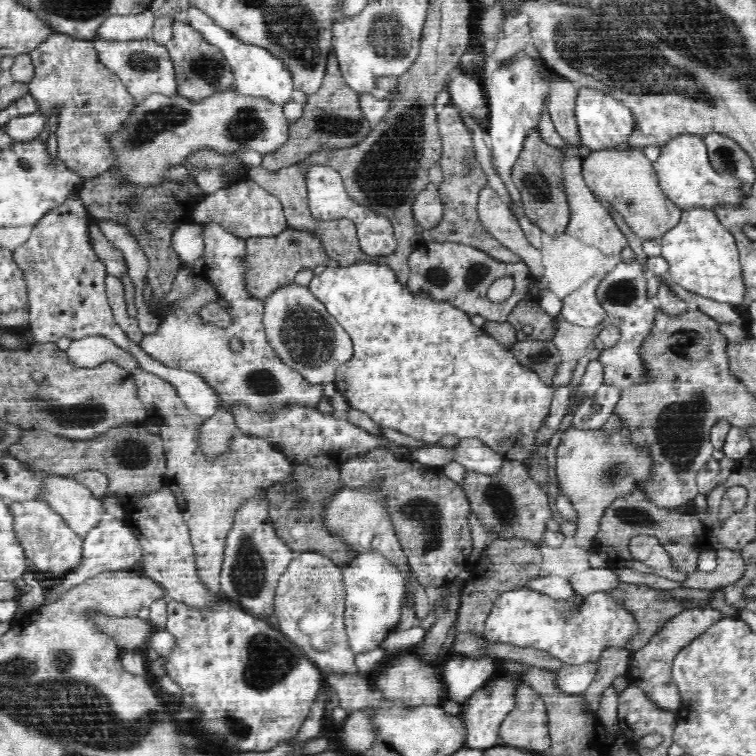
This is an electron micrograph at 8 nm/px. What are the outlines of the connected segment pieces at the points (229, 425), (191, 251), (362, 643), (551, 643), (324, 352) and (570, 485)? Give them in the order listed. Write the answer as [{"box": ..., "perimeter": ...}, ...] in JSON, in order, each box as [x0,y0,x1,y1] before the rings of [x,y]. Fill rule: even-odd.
[{"box":[198,409,238,458],"perimeter":[[[226,409],[205,421],[206,426],[202,426],[202,438],[198,438],[198,442],[202,442],[202,455],[210,454],[210,458],[216,458],[231,446],[231,438],[238,428],[234,416]]]},{"box":[172,222,202,262],"perimeter":[[[187,222],[172,232],[173,247],[183,262],[196,262],[202,256],[202,230],[202,225]]]},{"box":[341,552,405,656],"perimeter":[[[377,552],[356,553],[354,559],[343,565],[341,570],[346,595],[344,625],[348,644],[358,656],[378,648],[387,634],[396,632],[405,599],[405,575]]]},{"box":[483,587,637,665],"perimeter":[[[522,587],[500,594],[485,620],[483,636],[490,643],[506,643],[521,648],[534,648],[550,653],[564,665],[579,665],[598,661],[606,649],[627,650],[628,644],[637,634],[637,617],[625,610],[624,603],[613,598],[612,591],[602,590],[586,597],[576,595],[568,600],[555,600],[534,589]]]},{"box":[263,284,353,385],"perimeter":[[[295,284],[280,286],[264,298],[263,325],[269,345],[282,362],[304,376],[312,385],[327,385],[343,362],[353,355],[353,342],[349,334],[334,320],[326,307],[307,289]]]},{"box":[556,424,652,552],"perimeter":[[[622,424],[614,435],[606,435],[601,428],[592,428],[590,431],[580,431],[570,425],[562,435],[562,440],[556,448],[556,475],[559,488],[570,499],[578,513],[577,529],[573,535],[576,545],[586,552],[593,548],[593,538],[599,529],[600,518],[603,518],[606,508],[613,504],[615,498],[629,495],[636,488],[646,482],[652,470],[652,459],[646,447],[632,447],[630,431]]]}]

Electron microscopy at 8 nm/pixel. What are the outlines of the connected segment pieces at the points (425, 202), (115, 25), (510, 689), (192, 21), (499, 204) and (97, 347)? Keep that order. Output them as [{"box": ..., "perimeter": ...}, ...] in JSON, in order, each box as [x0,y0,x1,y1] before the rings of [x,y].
[{"box":[412,182,443,230],"perimeter":[[[431,182],[416,196],[412,204],[412,213],[418,224],[425,230],[432,230],[440,224],[443,216],[443,202],[439,195],[439,189]]]},{"box":[95,9,155,42],"perimeter":[[[150,9],[140,14],[112,15],[105,20],[95,37],[110,42],[143,40],[151,35],[154,24],[155,17]]]},{"box":[459,660,524,750],"perimeter":[[[496,660],[496,670],[491,678],[462,703],[459,716],[463,720],[463,724],[466,725],[466,747],[487,750],[499,743],[498,729],[501,728],[504,717],[513,709],[517,686],[524,680],[524,674],[505,670],[504,662],[506,661],[512,660]]]},{"box":[187,6,294,106],"perimeter":[[[190,6],[187,12],[189,26],[198,30],[208,43],[218,47],[226,57],[234,73],[234,89],[238,93],[248,97],[264,97],[271,103],[282,106],[288,99],[292,99],[294,79],[290,76],[290,69],[286,69],[286,65],[282,64],[278,57],[268,49],[237,40],[232,32],[217,26],[206,13],[194,6]]]},{"box":[476,183,543,279],"perimeter":[[[489,183],[478,192],[476,208],[482,226],[506,248],[520,255],[538,279],[543,275],[543,262],[539,249],[534,248],[524,237],[517,218],[510,207],[492,189]]]},{"box":[65,336,141,375],"perimeter":[[[86,336],[80,340],[72,340],[65,353],[75,366],[82,368],[92,369],[94,366],[108,361],[120,365],[131,375],[141,368],[130,352],[116,346],[112,340],[102,336]]]}]

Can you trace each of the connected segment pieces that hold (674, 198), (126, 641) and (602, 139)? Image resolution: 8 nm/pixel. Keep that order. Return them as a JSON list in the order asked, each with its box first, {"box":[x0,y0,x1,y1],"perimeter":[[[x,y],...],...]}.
[{"box":[653,134,744,210],"perimeter":[[[680,134],[666,142],[660,149],[660,158],[653,163],[655,174],[658,176],[658,186],[662,193],[678,208],[702,208],[714,210],[722,206],[734,208],[744,205],[744,182],[734,179],[734,175],[722,175],[714,170],[707,146],[696,134]]]},{"box":[92,616,156,651],"perimeter":[[[94,616],[92,619],[100,630],[116,639],[121,649],[128,651],[145,644],[148,637],[156,632],[156,628],[151,625],[151,622],[137,616]]]},{"box":[575,87,634,151],"perimeter":[[[582,87],[577,90],[575,100],[575,118],[581,137],[581,146],[593,151],[618,150],[622,144],[626,144],[628,136],[634,130],[634,115],[620,101],[606,96],[606,93],[590,87]]]}]

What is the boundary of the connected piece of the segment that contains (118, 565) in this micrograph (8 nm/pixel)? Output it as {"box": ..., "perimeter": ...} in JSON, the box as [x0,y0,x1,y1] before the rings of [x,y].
{"box":[41,514,141,607],"perimeter":[[[105,514],[102,517],[102,522],[98,522],[98,525],[90,529],[84,538],[83,557],[80,564],[70,570],[70,574],[62,580],[62,586],[56,586],[50,592],[50,598],[45,598],[41,607],[59,599],[61,597],[60,593],[69,591],[73,586],[78,586],[81,582],[94,578],[94,576],[98,576],[102,572],[108,572],[108,570],[133,570],[134,566],[139,563],[141,556],[140,543],[130,527],[123,520],[112,519]]]}

